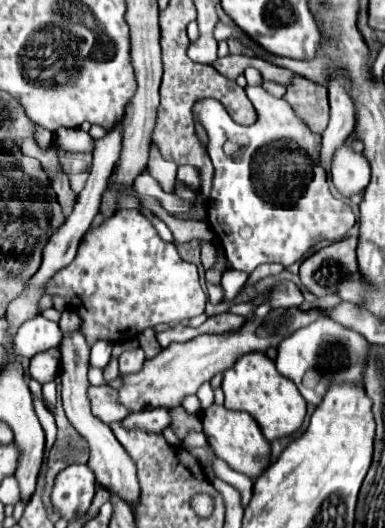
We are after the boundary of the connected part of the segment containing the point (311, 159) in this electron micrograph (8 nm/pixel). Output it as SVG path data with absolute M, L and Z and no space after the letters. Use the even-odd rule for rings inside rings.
M247 85L245 91L259 115L257 123L249 127L231 121L229 113L221 103L217 103L217 99L197 101L193 111L209 135L207 153L215 167L213 189L207 199L207 223L223 247L231 267L251 273L261 263L281 263L285 267L293 265L305 257L317 237L325 237L327 241L345 237L355 225L355 215L347 203L335 199L327 189L325 171L319 163L319 135L313 135L309 127L293 115L293 109L285 103L285 99L273 97L261 85Z

